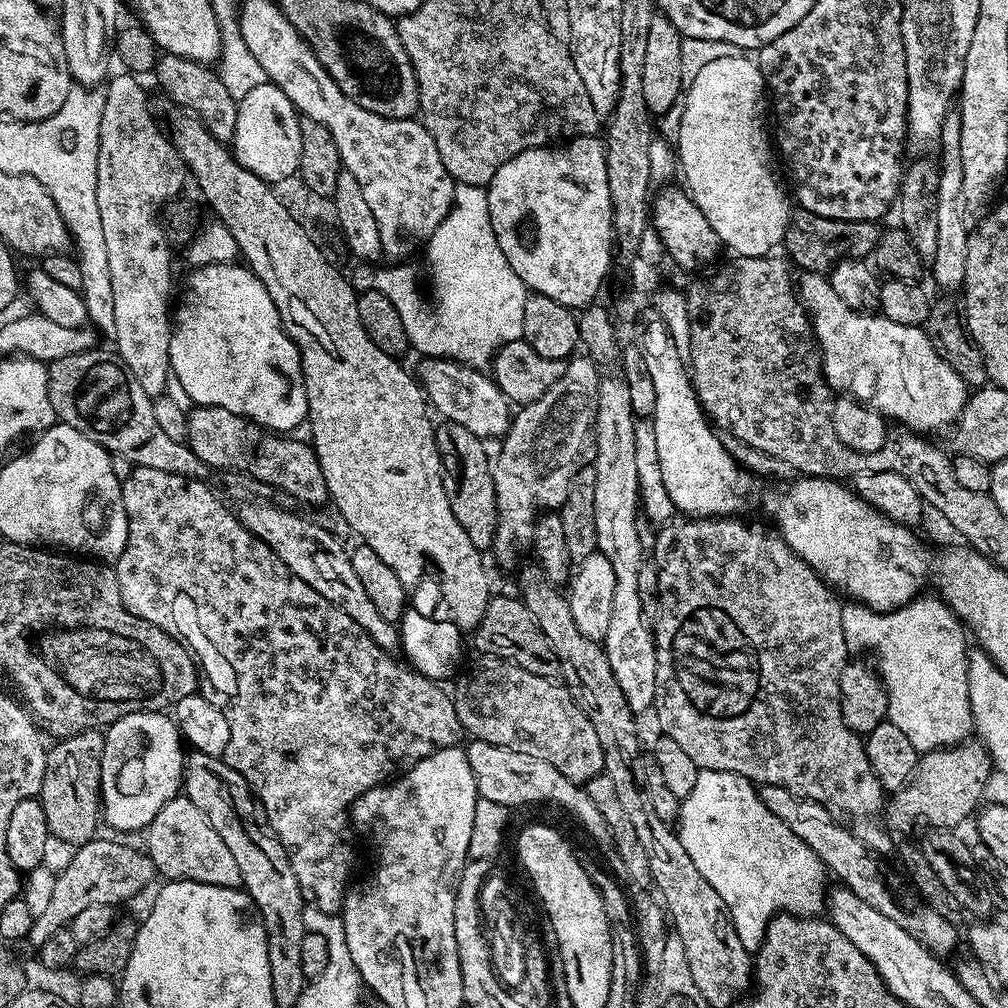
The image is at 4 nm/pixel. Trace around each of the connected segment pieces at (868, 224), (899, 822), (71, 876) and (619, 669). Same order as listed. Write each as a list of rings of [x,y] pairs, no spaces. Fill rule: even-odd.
[[[799,207],[789,215],[783,249],[793,265],[804,272],[829,273],[842,259],[863,260],[875,253],[882,228],[871,220],[842,220],[824,218]]]
[[[972,743],[956,744],[953,748],[935,748],[921,755],[916,764],[916,773],[908,779],[908,785],[891,793],[887,801],[886,823],[889,829],[897,833],[908,832],[915,824],[924,824],[928,828],[956,830],[968,815],[971,817],[981,807],[994,765],[992,755],[983,743]]]
[[[97,838],[79,845],[73,852],[76,853],[72,861],[64,869],[59,869],[47,909],[33,922],[30,940],[36,946],[46,943],[55,931],[69,927],[74,917],[89,906],[94,906],[94,902],[119,906],[123,900],[138,895],[151,882],[152,876],[157,875],[147,851],[127,848],[116,840]]]
[[[614,374],[605,375],[598,386],[596,458],[590,465],[594,470],[596,547],[614,570],[614,602],[610,605],[610,626],[602,643],[610,670],[614,672],[614,682],[618,682],[626,696],[630,710],[643,714],[656,702],[656,641],[653,629],[646,623],[637,585],[641,551],[635,525],[641,511],[636,453],[638,417],[632,408],[632,388],[627,379],[623,375],[610,375]]]

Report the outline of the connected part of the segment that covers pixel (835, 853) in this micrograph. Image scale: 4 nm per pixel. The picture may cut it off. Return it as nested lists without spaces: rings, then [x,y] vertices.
[[[768,784],[759,789],[759,794],[770,812],[777,814],[778,818],[786,822],[786,826],[789,826],[798,838],[806,842],[822,858],[824,867],[835,877],[837,875],[845,887],[854,894],[858,894],[858,898],[862,898],[862,902],[874,906],[874,910],[878,910],[878,914],[886,914],[886,918],[898,922],[898,926],[902,926],[902,930],[909,932],[915,940],[922,942],[922,946],[926,946],[933,954],[941,958],[948,958],[948,955],[955,950],[956,943],[959,940],[961,943],[961,933],[960,936],[956,933],[957,925],[953,921],[942,918],[942,914],[938,914],[934,909],[927,906],[903,908],[902,905],[896,904],[896,896],[892,893],[887,878],[876,869],[880,864],[881,857],[877,853],[871,852],[866,846],[866,842],[858,839],[851,829],[845,828],[833,813],[826,810],[820,803],[814,800],[803,800],[791,794],[785,787]]]

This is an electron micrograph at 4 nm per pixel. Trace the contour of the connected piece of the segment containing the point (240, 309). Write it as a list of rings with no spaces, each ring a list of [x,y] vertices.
[[[240,262],[201,264],[191,271],[184,301],[174,312],[170,338],[169,366],[175,382],[180,383],[181,390],[192,399],[193,405],[226,406],[226,410],[245,416],[261,429],[288,434],[293,431],[291,428],[303,425],[308,414],[308,399],[300,352],[286,334],[274,298],[270,298],[266,286],[262,286],[251,268]]]

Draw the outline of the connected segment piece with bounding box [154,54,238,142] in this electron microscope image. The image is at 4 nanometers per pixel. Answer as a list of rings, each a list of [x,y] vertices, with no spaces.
[[[164,54],[157,59],[154,69],[155,76],[157,82],[160,83],[161,90],[180,107],[177,109],[187,110],[198,116],[205,122],[214,138],[225,142],[231,141],[236,125],[238,100],[230,94],[230,90],[226,90],[219,71],[190,58]]]

